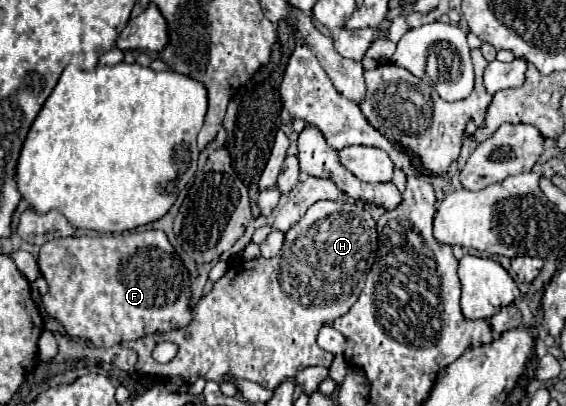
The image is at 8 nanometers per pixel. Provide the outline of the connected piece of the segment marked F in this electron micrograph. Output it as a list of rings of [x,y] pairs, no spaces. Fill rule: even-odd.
[[[146,230],[118,236],[70,236],[56,238],[40,246],[38,266],[48,282],[48,292],[42,304],[54,320],[58,320],[72,338],[86,338],[94,346],[114,346],[122,340],[136,340],[146,334],[170,332],[188,326],[192,320],[190,308],[190,272],[174,252],[168,236],[162,230]]]

